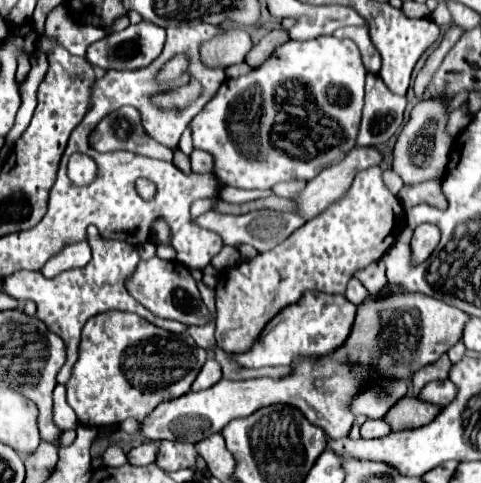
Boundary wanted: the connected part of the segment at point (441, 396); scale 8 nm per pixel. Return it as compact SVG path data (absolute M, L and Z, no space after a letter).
M446 379L446 381L432 381L428 383L422 391L420 391L420 399L426 399L426 401L432 401L436 405L448 405L458 393L458 387Z

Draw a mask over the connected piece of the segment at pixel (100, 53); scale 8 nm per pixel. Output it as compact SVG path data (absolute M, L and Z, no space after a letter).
M140 21L138 25L130 25L120 33L112 33L88 47L88 61L102 69L140 69L150 65L164 47L166 31L158 25L152 25L148 21Z

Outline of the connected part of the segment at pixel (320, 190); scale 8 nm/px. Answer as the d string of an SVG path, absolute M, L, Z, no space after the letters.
M354 147L340 163L336 163L332 167L326 167L322 173L318 173L314 179L310 179L306 183L306 187L292 199L294 205L296 205L296 215L302 217L304 221L310 221L318 213L322 213L328 205L332 205L332 201L344 197L344 193L350 189L350 185L354 181L354 175L360 169L368 169L372 165L378 165L380 161L382 161L382 155L374 147Z

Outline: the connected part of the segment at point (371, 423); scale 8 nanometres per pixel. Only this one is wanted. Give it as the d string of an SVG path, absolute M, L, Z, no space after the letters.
M366 419L366 423L360 427L360 433L362 433L364 439L378 439L378 437L388 435L390 431L392 431L392 429L390 429L390 425L388 425L384 419L380 419L380 421Z

